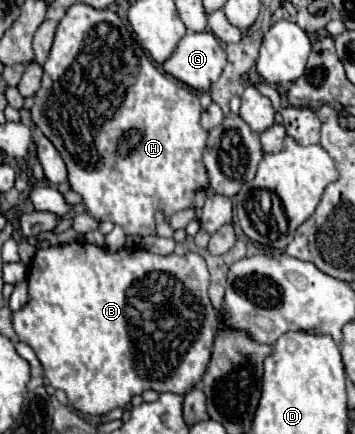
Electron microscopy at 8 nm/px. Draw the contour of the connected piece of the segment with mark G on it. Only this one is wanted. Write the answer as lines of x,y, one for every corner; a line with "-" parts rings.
188,32
162,68
190,88
206,92
218,80
224,64
226,52
212,32

